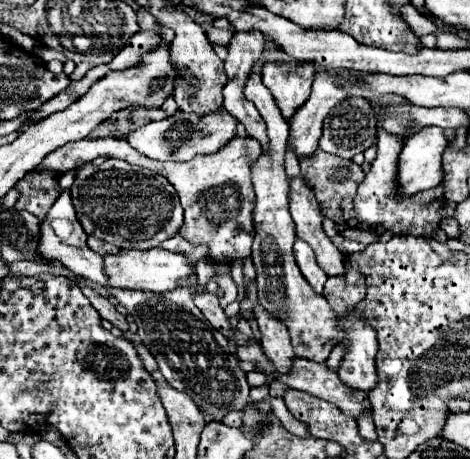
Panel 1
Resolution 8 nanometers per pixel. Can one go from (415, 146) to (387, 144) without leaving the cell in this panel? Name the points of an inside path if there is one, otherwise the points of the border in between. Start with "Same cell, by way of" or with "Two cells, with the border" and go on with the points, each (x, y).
Two cells, with the border (403, 142), (403, 147), (398, 157), (396, 175), (399, 198), (408, 198), (416, 195), (416, 193), (428, 192), (430, 189), (435, 189), (443, 184)

